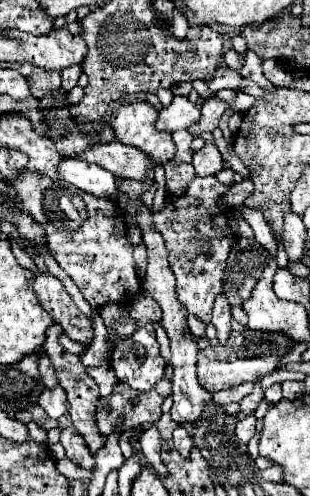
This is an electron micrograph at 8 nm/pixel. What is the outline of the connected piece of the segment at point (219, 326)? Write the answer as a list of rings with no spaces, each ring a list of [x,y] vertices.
[[[220,293],[216,297],[214,311],[212,311],[212,323],[214,323],[216,331],[218,331],[220,343],[224,343],[224,339],[228,339],[228,335],[230,335],[230,303],[224,297],[224,293]]]

